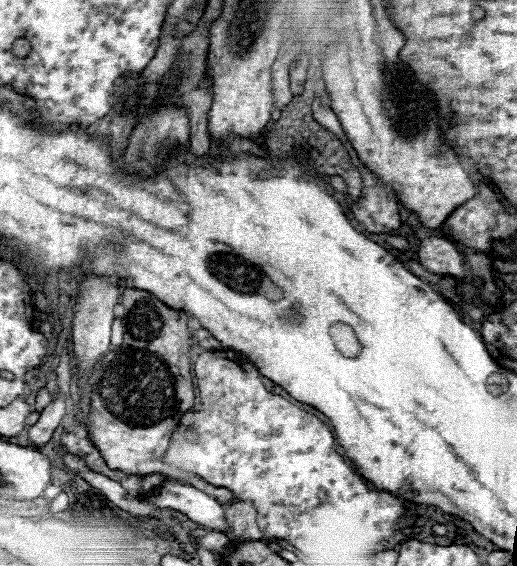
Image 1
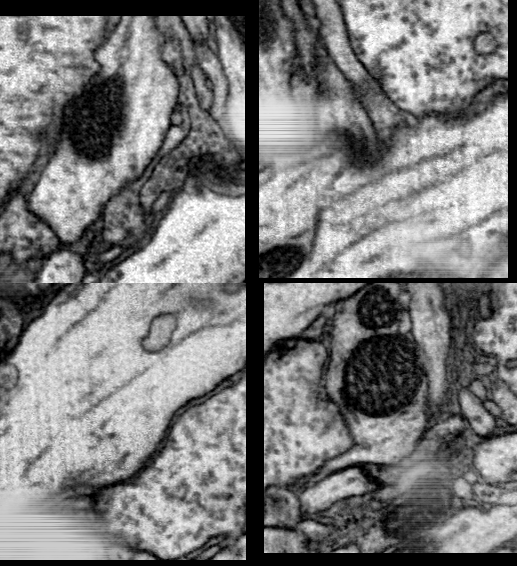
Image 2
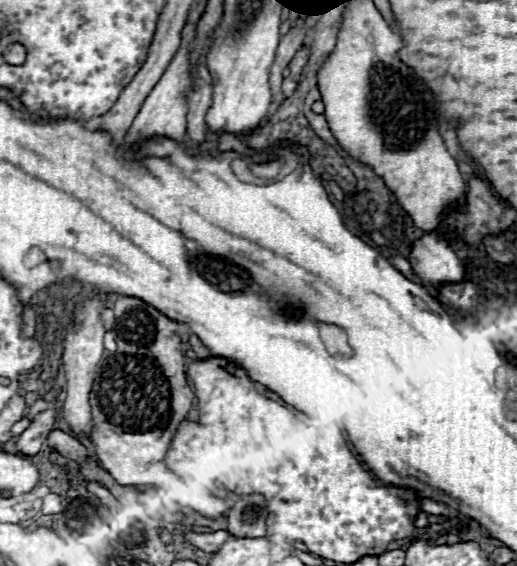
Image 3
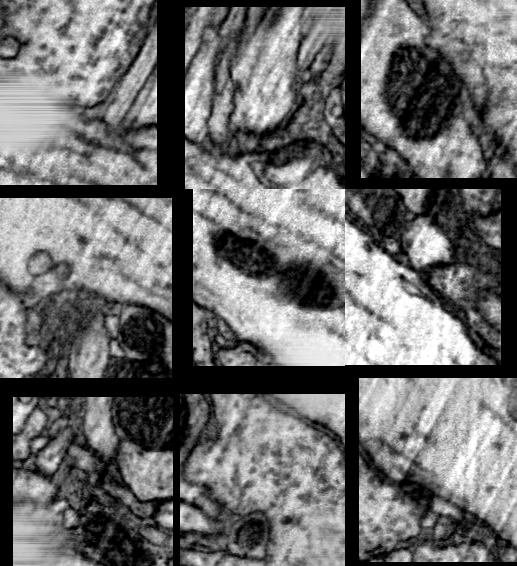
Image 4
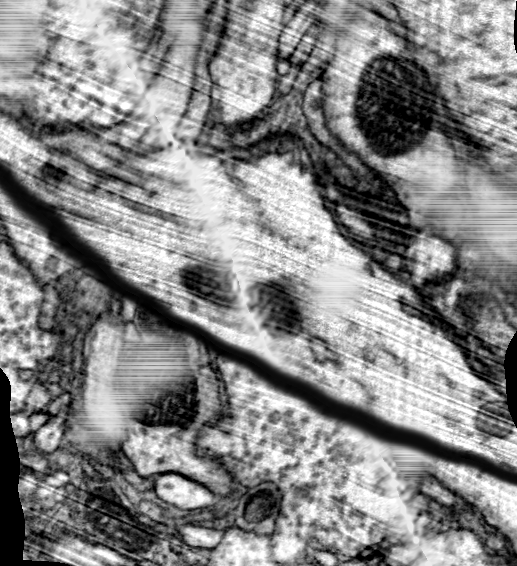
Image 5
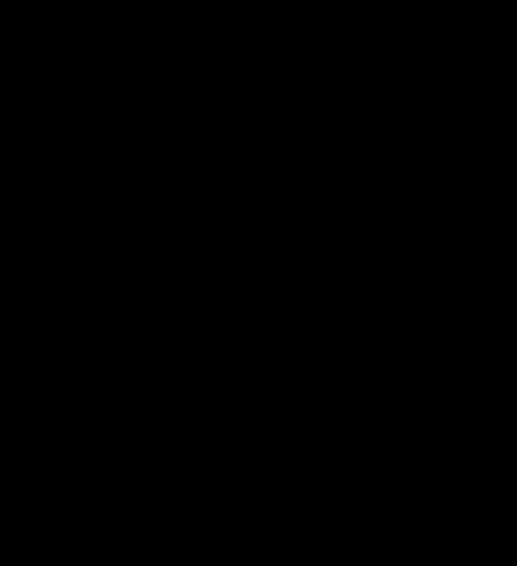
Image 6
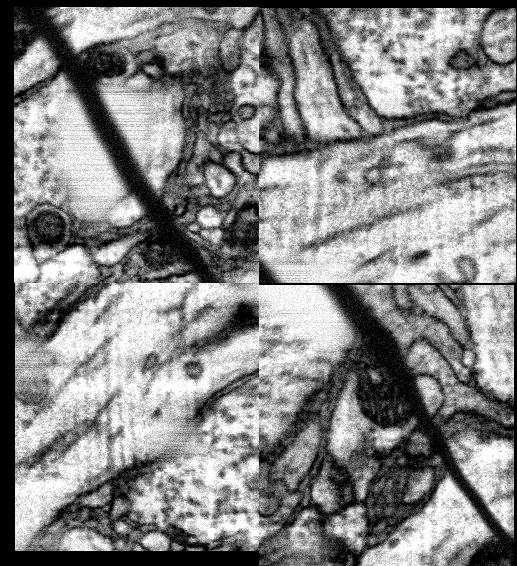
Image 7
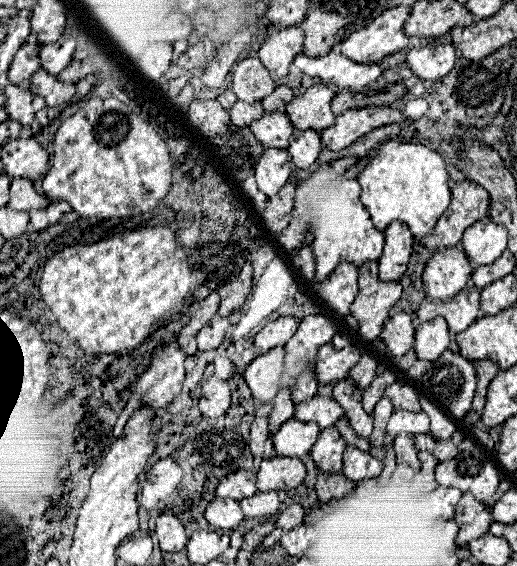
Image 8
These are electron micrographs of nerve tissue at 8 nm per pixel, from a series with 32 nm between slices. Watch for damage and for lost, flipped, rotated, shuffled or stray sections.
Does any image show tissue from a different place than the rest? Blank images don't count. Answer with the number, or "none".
8

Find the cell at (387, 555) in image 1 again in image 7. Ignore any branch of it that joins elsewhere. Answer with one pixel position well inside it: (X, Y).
(156, 544)

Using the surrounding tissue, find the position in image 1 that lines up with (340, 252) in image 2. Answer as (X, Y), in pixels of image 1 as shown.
(166, 257)

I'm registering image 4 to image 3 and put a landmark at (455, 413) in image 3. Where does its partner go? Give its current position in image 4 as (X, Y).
(461, 412)

